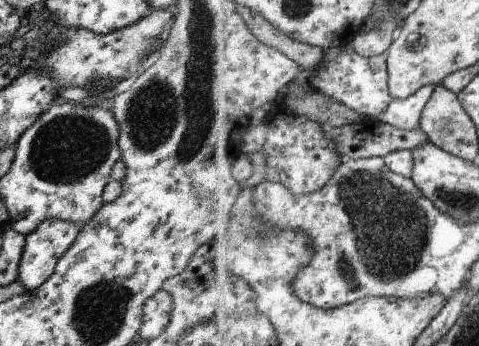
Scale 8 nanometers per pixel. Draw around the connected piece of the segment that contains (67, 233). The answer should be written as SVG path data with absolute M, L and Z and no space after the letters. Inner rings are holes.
M49 218L41 220L38 226L24 237L22 256L19 258L17 280L26 291L33 291L44 282L52 271L56 261L68 250L75 241L76 235L82 230L83 223L64 219Z

